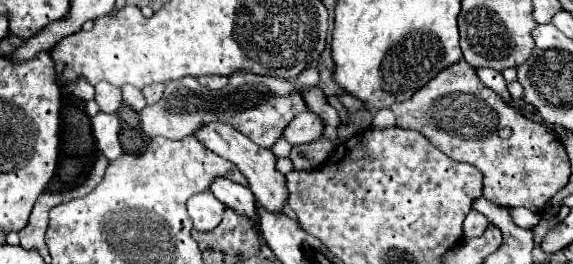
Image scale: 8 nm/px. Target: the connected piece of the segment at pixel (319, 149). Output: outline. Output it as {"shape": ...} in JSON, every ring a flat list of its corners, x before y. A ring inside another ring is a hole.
{"shape":[[316,140,312,144,302,144,302,146,294,146,290,152,290,160,294,164,296,170,306,170,306,168,316,168,322,162,326,162,326,158,332,154,332,144,328,140]]}

